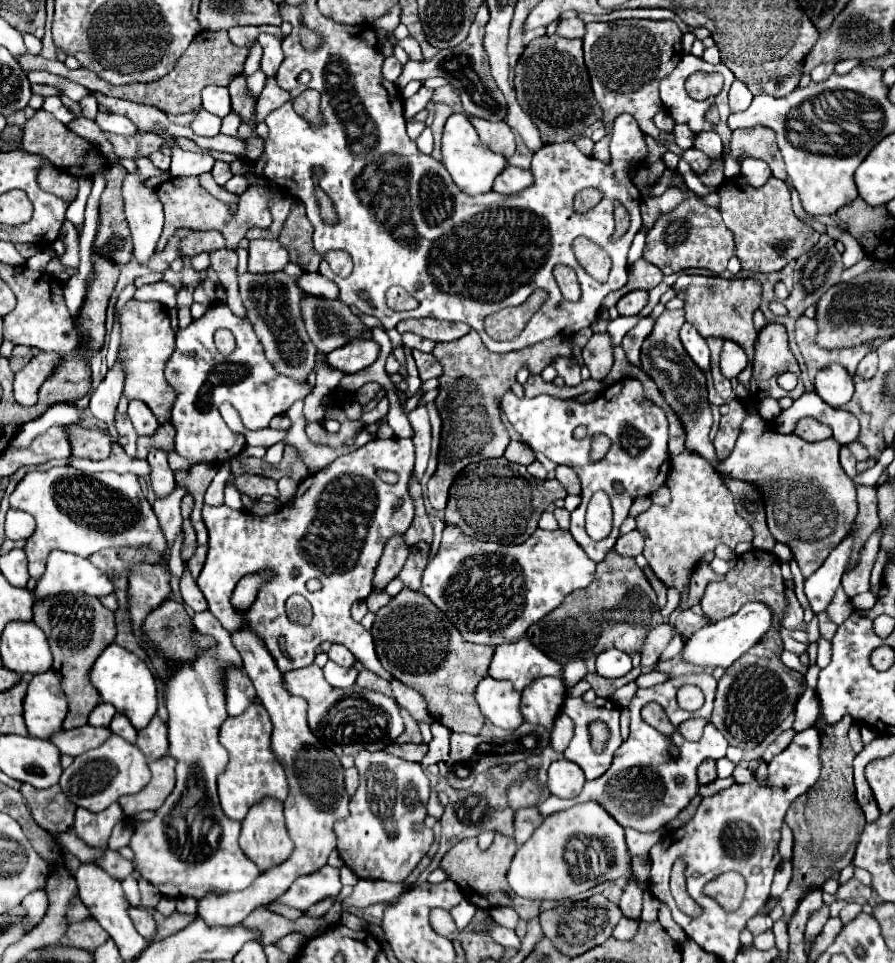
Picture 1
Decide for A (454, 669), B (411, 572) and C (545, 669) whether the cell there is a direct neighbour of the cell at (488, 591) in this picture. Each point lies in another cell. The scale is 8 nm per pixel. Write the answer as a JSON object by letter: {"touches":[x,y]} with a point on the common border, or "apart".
{"A":{"touches":[452,622]},"B":{"touches":[421,575]},"C":{"touches":[511,642]}}

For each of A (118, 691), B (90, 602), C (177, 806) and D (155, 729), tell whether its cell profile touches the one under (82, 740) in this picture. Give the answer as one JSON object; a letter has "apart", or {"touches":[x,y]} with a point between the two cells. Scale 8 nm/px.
{"A":"apart","B":{"touches":[74,728]},"C":"apart","D":"apart"}

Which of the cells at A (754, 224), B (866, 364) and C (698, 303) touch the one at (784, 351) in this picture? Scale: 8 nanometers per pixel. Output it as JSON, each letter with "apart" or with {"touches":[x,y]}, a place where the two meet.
{"A":"apart","B":"apart","C":{"touches":[754,348]}}

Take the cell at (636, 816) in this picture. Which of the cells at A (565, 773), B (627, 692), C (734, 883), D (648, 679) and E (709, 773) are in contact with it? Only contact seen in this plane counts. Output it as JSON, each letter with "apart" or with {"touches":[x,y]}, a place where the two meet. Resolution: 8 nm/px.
{"A":{"touches":[568,798]},"B":{"touches":[632,698]},"C":"apart","D":{"touches":[653,685]},"E":{"touches":[699,765]}}

